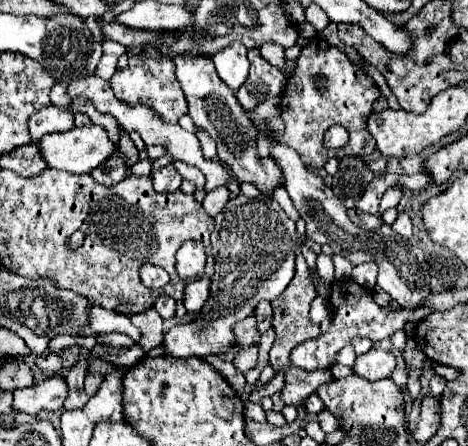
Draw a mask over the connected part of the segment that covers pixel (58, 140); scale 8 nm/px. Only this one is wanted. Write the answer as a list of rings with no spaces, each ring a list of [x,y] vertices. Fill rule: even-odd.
[[[82,126],[82,128],[72,128],[68,132],[58,132],[58,134],[50,134],[50,136],[42,136],[42,142],[38,142],[40,154],[46,160],[46,164],[50,168],[58,168],[64,172],[72,172],[72,174],[86,174],[92,172],[96,166],[100,166],[114,150],[114,144],[110,142],[106,130],[102,126]]]

